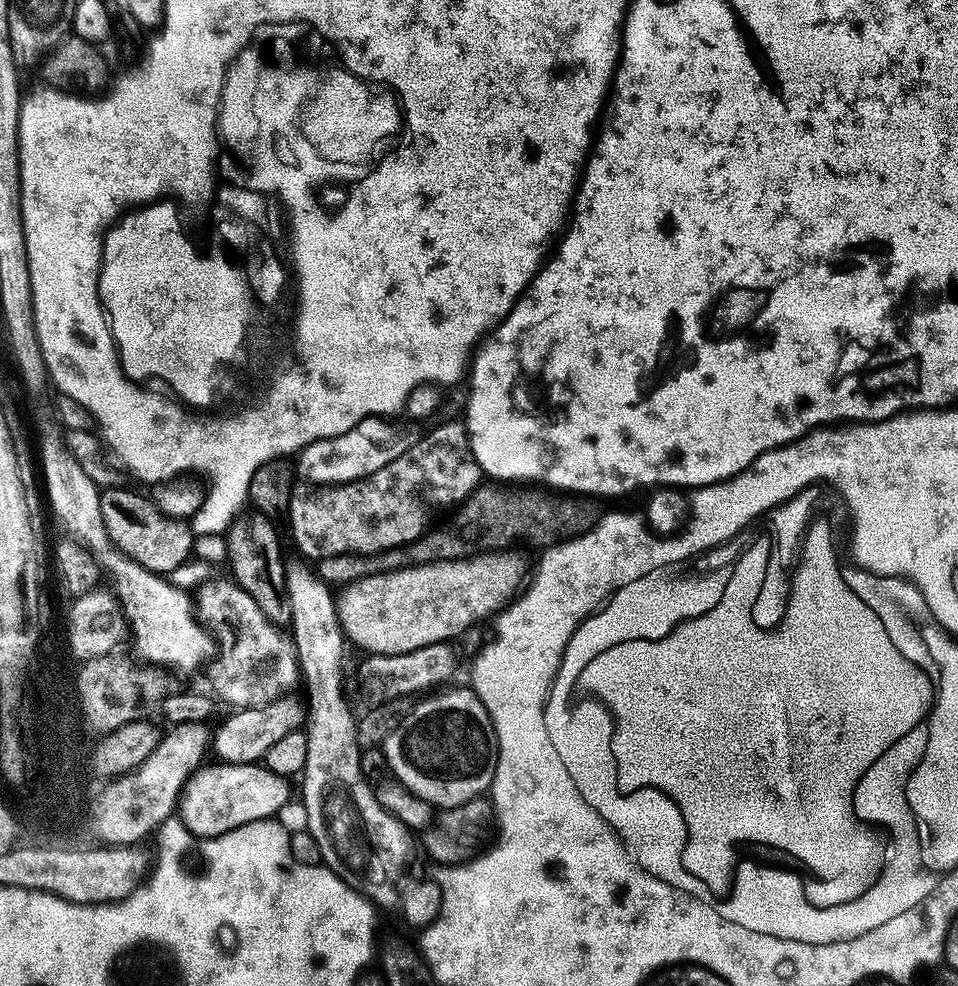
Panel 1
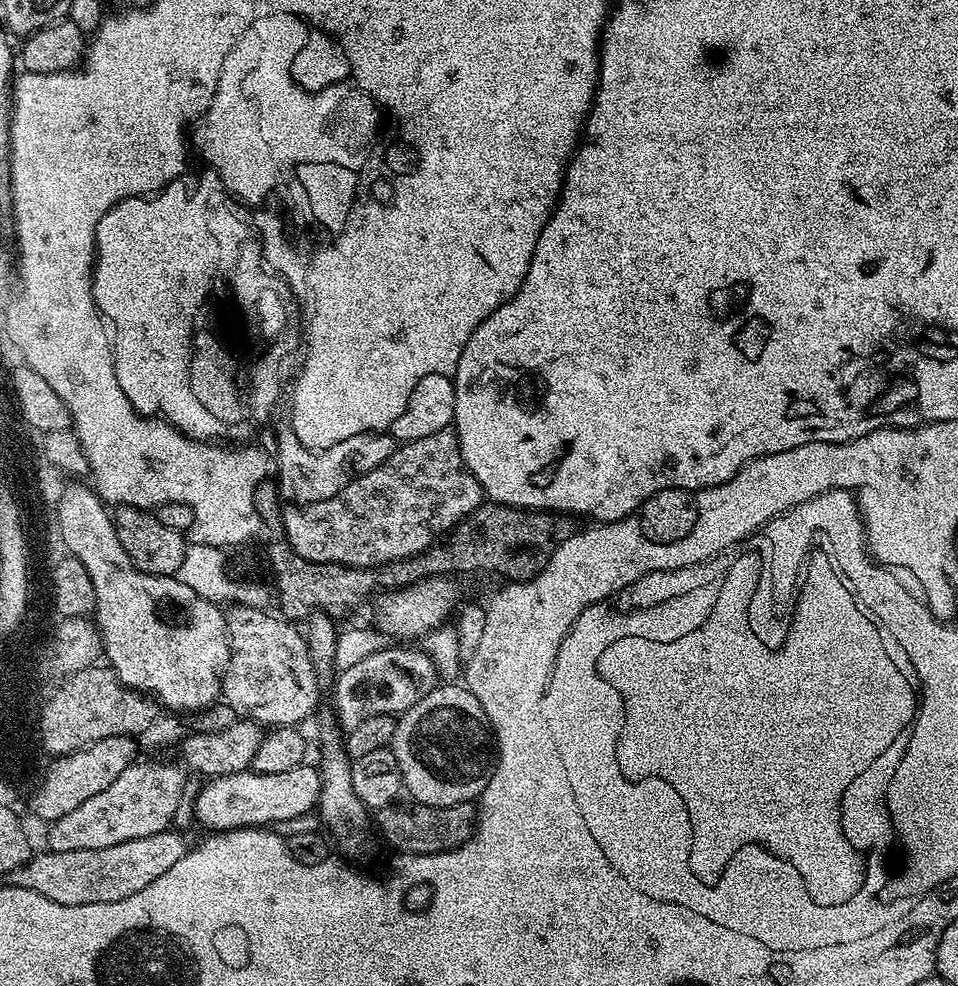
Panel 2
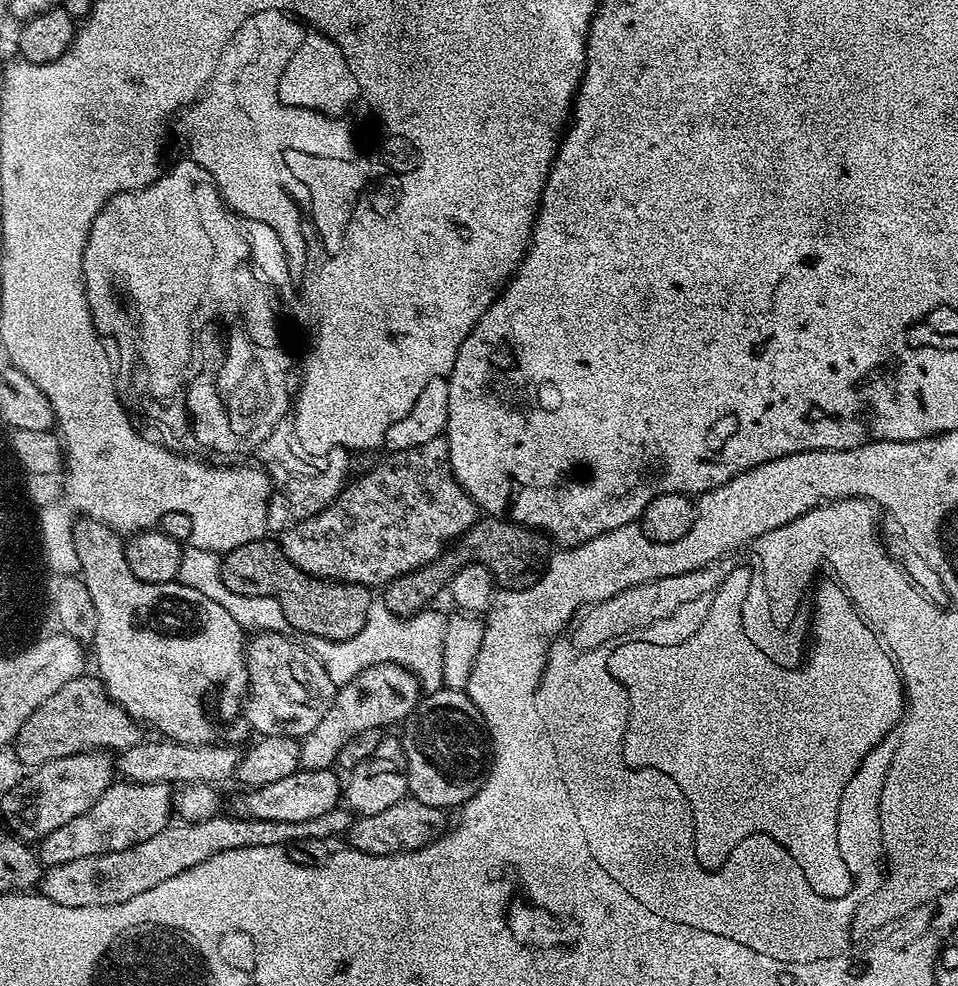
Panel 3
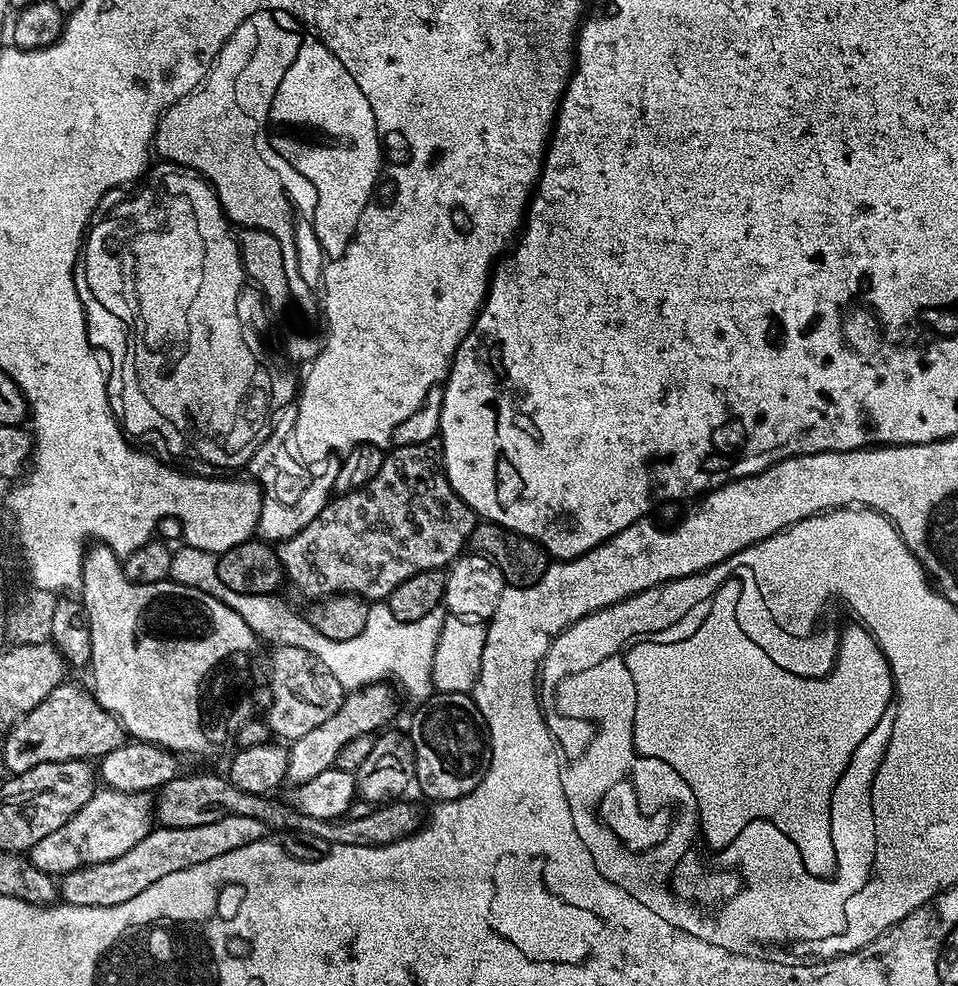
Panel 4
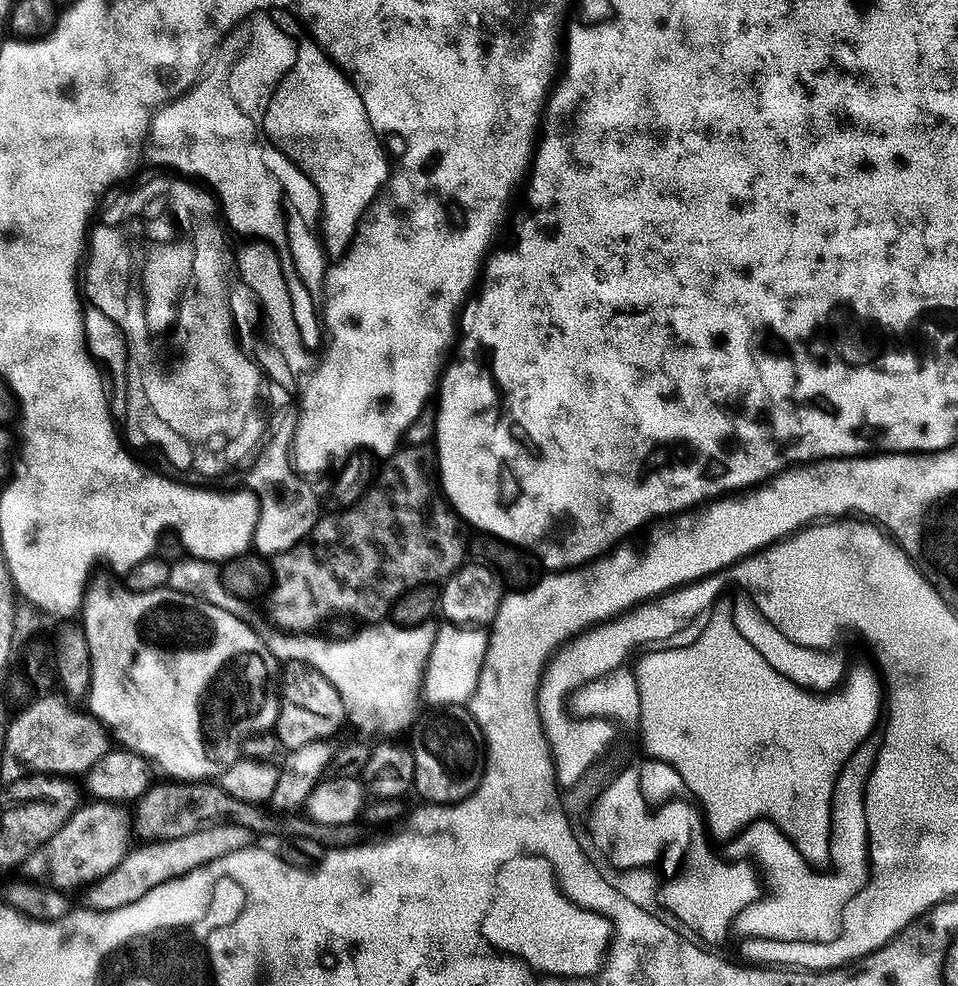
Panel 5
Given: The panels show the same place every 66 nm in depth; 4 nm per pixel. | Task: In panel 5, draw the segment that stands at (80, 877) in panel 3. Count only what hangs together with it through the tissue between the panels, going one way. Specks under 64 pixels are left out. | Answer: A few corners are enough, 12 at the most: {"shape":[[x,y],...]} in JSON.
{"shape":[[219,824],[133,847],[87,885],[87,907],[118,910],[154,886],[249,847]]}

